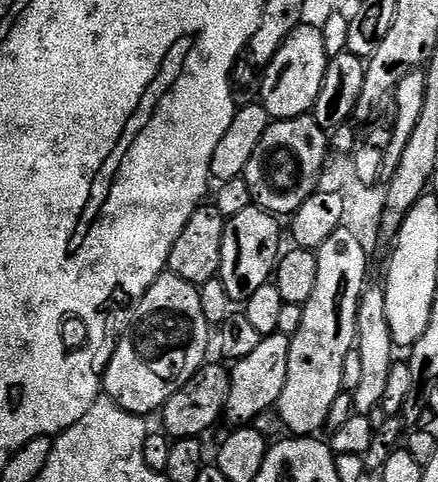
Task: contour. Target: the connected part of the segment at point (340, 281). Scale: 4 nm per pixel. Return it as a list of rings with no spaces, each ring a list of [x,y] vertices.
[[[344,228],[333,232],[315,255],[317,260],[317,288],[303,305],[301,328],[290,335],[289,372],[285,388],[277,403],[279,421],[288,426],[295,436],[315,436],[327,425],[329,408],[333,400],[344,393],[343,369],[345,356],[356,349],[358,306],[367,281],[369,253],[361,246],[357,236]]]

